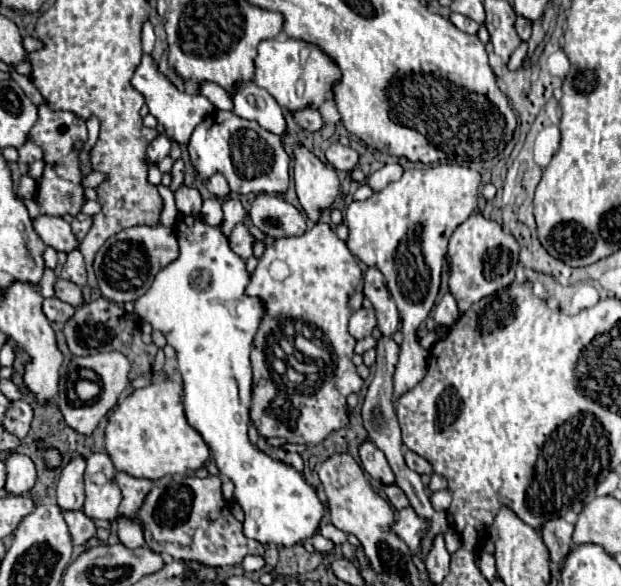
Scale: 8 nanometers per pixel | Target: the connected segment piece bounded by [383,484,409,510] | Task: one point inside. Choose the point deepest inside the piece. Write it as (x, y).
(398, 500)

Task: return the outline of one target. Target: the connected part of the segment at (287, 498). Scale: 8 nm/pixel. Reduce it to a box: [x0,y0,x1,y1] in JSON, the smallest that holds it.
[135,216,329,546]

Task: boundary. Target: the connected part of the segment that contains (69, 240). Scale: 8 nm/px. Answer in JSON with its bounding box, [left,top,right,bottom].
[33,216,79,252]

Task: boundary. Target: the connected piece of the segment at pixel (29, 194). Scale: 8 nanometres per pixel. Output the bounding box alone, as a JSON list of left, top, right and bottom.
[17,176,37,199]

